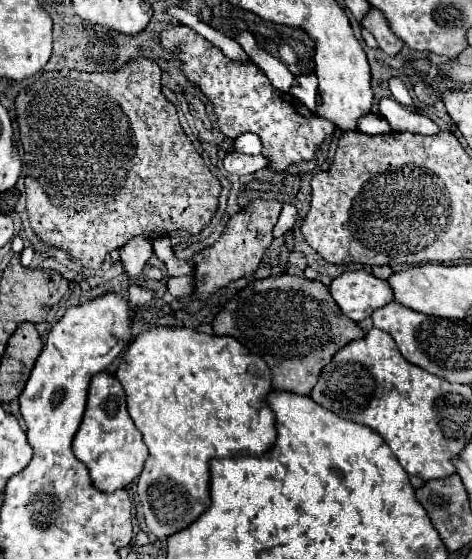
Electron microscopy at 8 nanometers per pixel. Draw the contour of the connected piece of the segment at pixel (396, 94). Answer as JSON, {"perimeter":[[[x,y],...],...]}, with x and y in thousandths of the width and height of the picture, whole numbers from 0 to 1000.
{"perimeter":[[[826,141],[826,163],[831,163],[831,174],[847,184],[847,188],[860,188],[860,191],[877,191],[877,181],[860,159],[860,152],[847,145],[847,141]]]}

